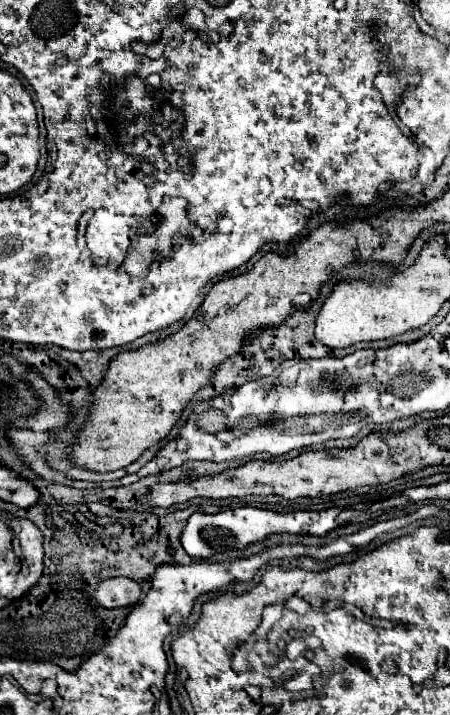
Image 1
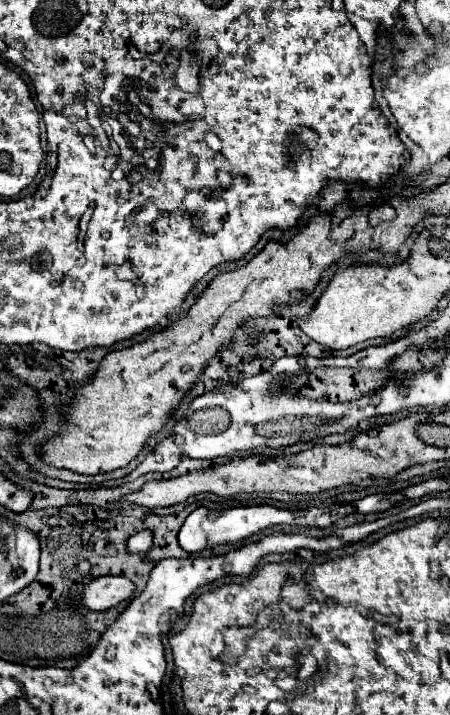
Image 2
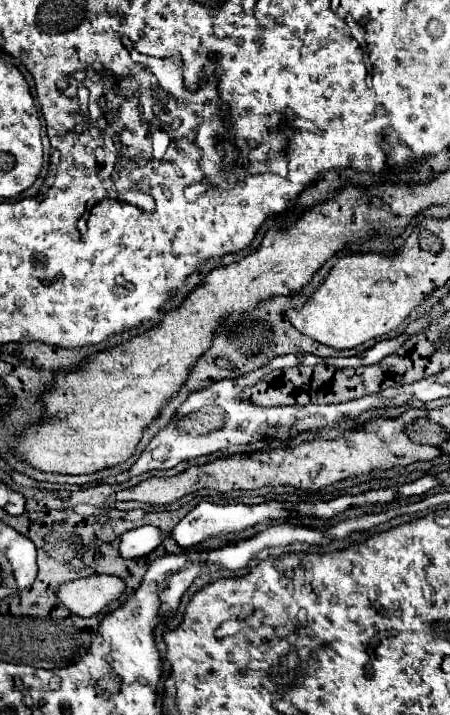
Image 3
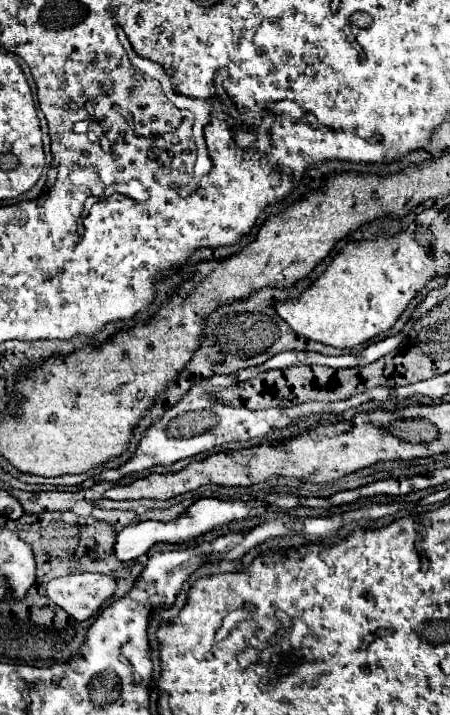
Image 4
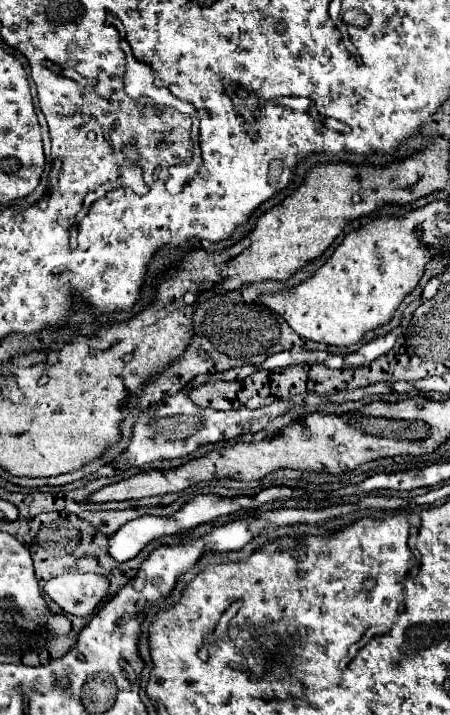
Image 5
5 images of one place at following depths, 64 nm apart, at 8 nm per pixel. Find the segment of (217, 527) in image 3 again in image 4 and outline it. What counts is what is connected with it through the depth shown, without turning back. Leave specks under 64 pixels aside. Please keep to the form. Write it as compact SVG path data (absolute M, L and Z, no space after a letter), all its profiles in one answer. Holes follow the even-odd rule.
M200 498L196 500L184 514L180 514L176 520L170 522L160 522L160 520L146 520L146 522L136 522L130 524L126 528L122 528L116 534L116 544L114 544L114 554L120 562L128 562L134 560L142 554L148 552L148 548L152 548L156 542L178 542L184 544L216 526L222 526L226 522L232 520L240 520L240 518L252 518L252 516L260 516L262 512L266 512L266 508L250 508L246 506L242 500L218 500L218 498Z

